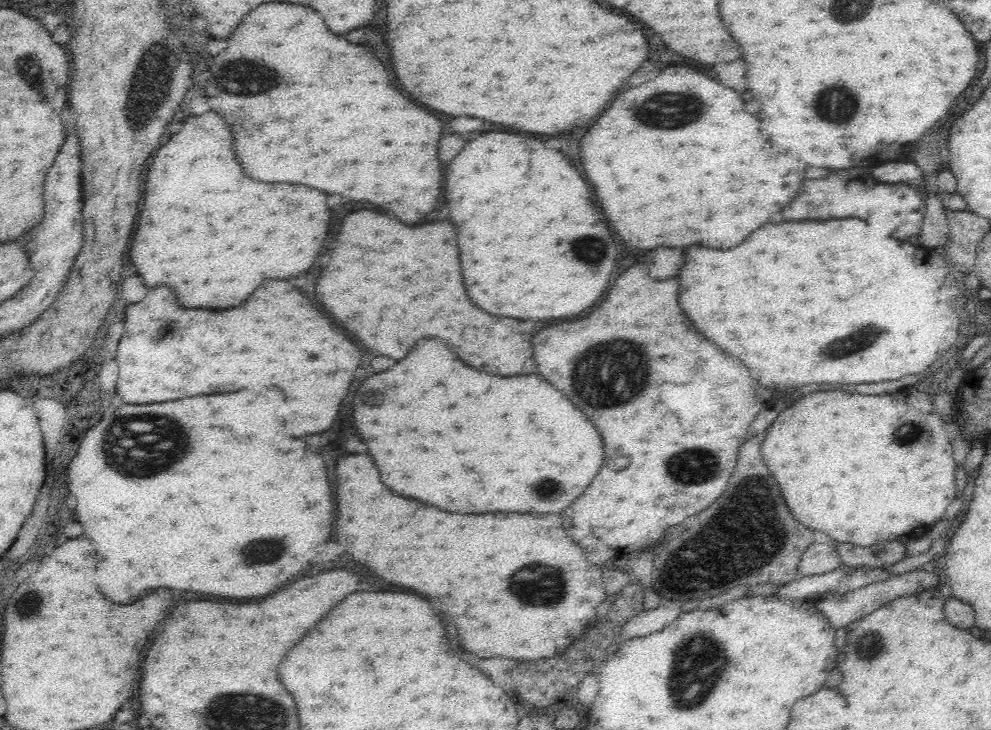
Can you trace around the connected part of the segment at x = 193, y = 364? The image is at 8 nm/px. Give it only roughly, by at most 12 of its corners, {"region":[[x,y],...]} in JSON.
{"region":[[286,280],[126,308],[126,404],[264,392],[330,489],[360,352]]}

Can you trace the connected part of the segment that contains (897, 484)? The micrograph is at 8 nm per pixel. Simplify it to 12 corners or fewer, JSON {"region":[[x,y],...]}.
{"region":[[812,392],[762,442],[794,518],[908,539],[956,498],[924,396]]}

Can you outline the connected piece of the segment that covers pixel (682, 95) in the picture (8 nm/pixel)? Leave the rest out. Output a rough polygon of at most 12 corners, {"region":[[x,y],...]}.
{"region":[[622,92],[582,168],[634,248],[726,250],[780,212],[742,96]]}

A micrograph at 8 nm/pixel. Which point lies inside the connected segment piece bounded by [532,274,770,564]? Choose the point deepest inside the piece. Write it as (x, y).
(606, 359)

